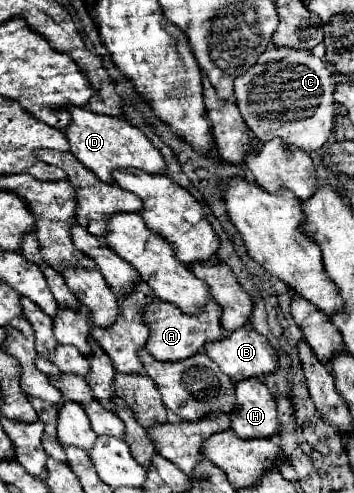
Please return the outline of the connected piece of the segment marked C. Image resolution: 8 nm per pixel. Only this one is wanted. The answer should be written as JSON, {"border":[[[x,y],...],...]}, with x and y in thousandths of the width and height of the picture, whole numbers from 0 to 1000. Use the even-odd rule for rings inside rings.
{"border":[[[760,91],[726,132],[664,160],[664,209],[698,249],[737,290],[777,278],[799,290],[856,302],[862,310],[901,306],[935,266],[946,237],[941,185],[952,172],[946,140],[895,120],[879,103],[805,99]]]}

